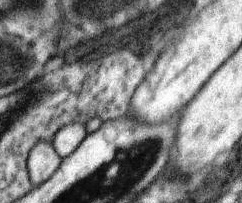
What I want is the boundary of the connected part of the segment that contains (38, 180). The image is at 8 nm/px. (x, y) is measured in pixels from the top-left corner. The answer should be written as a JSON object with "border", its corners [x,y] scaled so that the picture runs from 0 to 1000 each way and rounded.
{"border":[[[178,690],[132,734],[116,773],[116,828],[145,916],[186,901],[244,833],[256,773],[219,704]]]}

